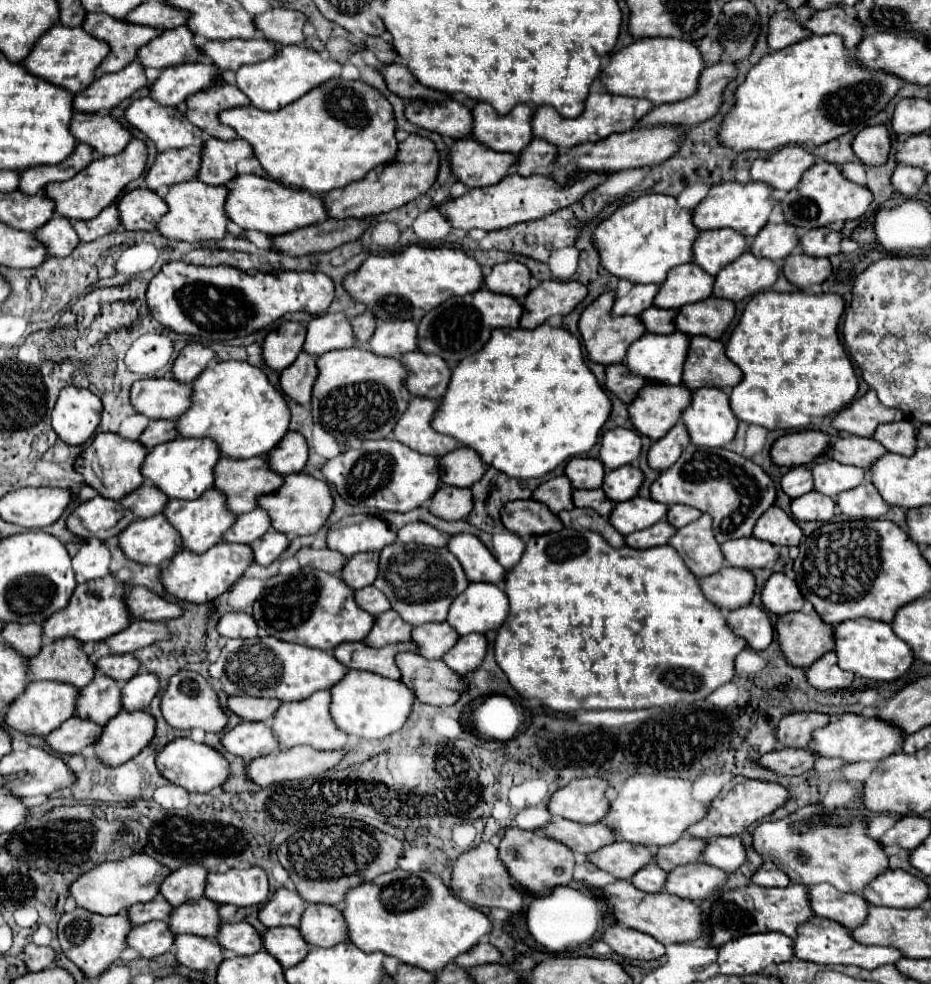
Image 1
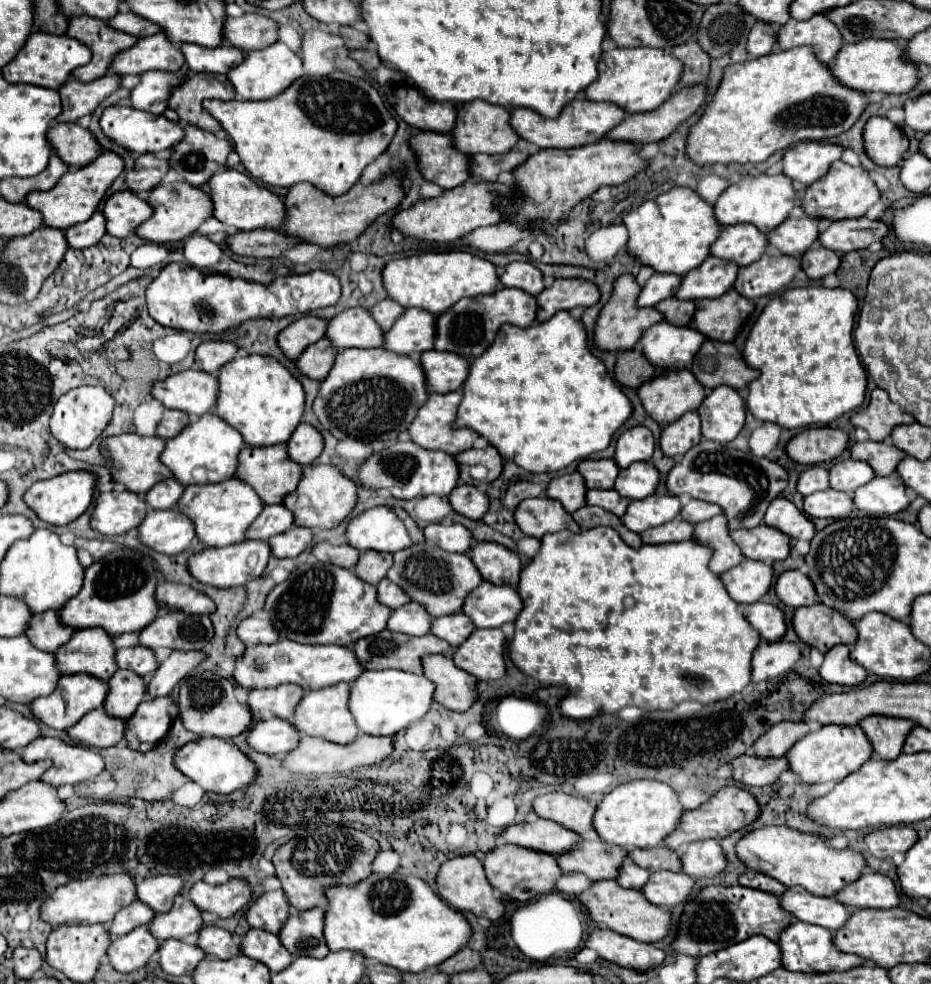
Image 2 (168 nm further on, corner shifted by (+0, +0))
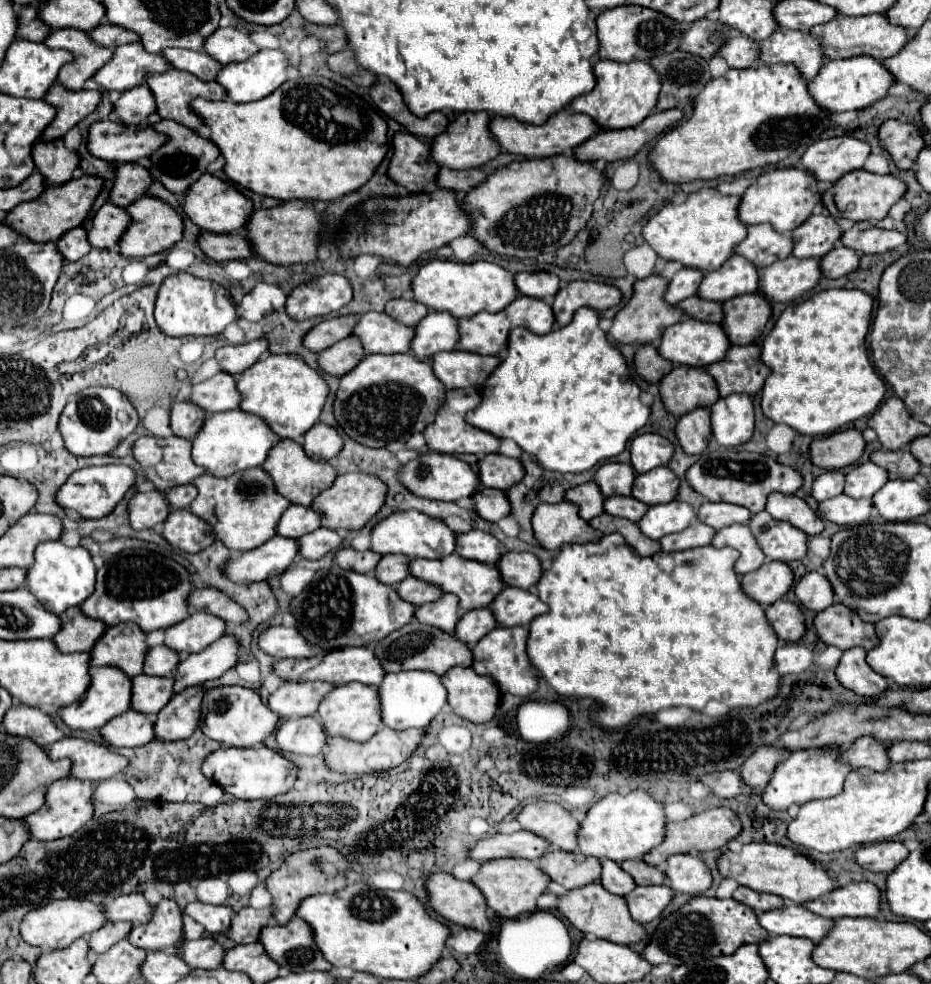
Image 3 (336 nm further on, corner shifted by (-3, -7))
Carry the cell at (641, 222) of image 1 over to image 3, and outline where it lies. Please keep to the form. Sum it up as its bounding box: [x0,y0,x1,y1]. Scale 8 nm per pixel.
[643,188,747,272]

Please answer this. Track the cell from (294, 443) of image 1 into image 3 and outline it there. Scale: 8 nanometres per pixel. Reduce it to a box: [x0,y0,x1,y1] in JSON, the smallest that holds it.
[303,424,343,462]

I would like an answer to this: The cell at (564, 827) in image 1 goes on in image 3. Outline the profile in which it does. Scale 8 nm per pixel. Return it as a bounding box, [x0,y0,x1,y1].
[469,830,549,862]

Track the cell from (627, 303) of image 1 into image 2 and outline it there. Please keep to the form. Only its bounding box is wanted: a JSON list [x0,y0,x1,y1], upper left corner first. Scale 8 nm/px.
[638,273,682,307]

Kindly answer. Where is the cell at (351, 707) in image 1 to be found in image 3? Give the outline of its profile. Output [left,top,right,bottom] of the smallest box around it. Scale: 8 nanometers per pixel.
[377,672,447,730]

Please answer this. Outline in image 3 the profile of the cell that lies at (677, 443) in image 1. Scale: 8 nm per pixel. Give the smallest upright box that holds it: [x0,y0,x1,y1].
[675,408,711,454]

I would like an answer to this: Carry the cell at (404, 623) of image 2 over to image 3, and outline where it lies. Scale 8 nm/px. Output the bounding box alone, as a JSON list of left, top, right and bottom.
[415,594,461,632]

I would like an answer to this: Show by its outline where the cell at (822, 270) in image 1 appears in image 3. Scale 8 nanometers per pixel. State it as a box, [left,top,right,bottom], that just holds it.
[819,244,859,278]

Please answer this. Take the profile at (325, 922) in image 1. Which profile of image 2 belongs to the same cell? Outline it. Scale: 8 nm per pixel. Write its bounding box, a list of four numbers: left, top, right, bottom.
[278,909,328,957]

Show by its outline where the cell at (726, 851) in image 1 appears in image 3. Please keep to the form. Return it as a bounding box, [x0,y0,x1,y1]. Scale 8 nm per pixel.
[665,854,713,894]

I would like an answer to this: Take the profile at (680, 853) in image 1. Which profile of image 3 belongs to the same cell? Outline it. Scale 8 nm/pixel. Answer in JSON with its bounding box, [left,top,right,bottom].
[621,860,665,886]

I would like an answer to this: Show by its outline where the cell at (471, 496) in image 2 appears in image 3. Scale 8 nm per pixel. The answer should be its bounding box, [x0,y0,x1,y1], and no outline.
[473,488,509,522]

